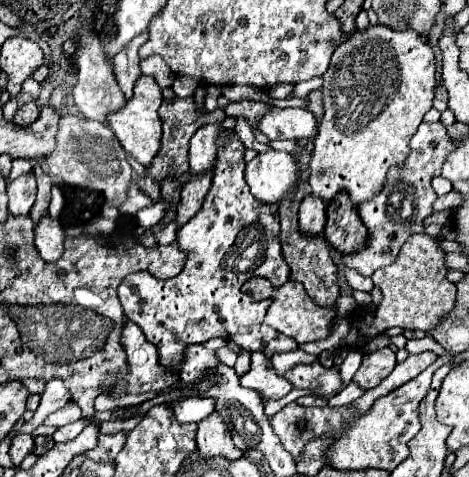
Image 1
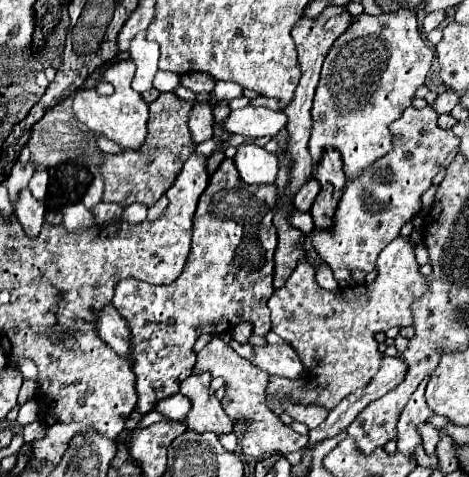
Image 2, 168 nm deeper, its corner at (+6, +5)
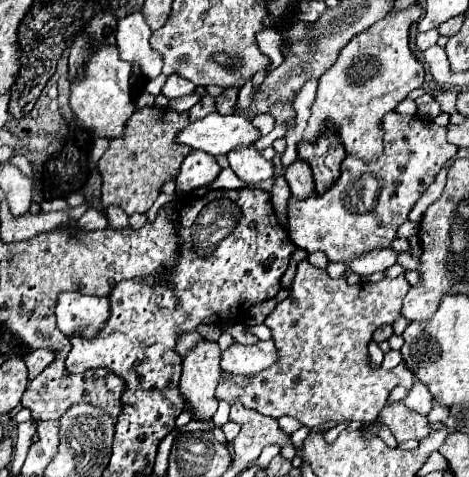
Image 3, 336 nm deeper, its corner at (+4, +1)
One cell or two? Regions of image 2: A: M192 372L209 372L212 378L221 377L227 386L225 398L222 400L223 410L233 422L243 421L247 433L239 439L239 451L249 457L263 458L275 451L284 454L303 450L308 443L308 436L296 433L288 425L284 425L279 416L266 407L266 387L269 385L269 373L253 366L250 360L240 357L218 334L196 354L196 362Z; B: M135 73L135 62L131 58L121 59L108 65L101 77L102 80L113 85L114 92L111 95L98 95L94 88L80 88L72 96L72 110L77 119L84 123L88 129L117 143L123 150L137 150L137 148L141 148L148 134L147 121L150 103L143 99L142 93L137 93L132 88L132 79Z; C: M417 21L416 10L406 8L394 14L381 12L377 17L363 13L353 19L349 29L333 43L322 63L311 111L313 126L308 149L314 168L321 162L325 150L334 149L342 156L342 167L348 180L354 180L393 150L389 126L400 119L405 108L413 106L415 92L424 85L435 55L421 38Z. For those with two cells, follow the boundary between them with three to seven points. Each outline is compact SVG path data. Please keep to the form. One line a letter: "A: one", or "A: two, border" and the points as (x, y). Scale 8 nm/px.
A: one
B: one
C: one

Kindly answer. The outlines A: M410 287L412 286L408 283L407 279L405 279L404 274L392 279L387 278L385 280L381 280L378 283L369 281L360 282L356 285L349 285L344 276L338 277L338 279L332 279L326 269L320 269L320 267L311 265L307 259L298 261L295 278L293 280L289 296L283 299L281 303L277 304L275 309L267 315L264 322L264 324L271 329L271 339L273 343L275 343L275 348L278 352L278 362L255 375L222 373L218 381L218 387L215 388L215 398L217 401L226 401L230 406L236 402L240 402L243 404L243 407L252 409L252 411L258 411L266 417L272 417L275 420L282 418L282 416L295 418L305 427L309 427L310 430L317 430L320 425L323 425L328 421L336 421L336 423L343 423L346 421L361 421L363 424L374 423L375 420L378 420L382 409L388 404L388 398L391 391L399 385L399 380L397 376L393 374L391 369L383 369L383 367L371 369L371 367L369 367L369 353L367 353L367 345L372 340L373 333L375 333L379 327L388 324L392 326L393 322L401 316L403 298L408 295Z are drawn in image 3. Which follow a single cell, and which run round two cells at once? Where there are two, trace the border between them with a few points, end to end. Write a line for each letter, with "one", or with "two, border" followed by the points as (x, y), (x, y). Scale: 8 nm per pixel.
A: one

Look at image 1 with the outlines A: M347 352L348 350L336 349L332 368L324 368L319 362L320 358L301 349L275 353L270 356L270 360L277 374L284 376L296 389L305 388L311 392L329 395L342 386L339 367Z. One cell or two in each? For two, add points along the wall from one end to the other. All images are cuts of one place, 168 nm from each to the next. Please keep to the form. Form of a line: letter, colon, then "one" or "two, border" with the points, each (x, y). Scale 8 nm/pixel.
A: two, border (318, 360), (313, 360), (310, 363), (297, 363), (290, 367), (284, 375)

